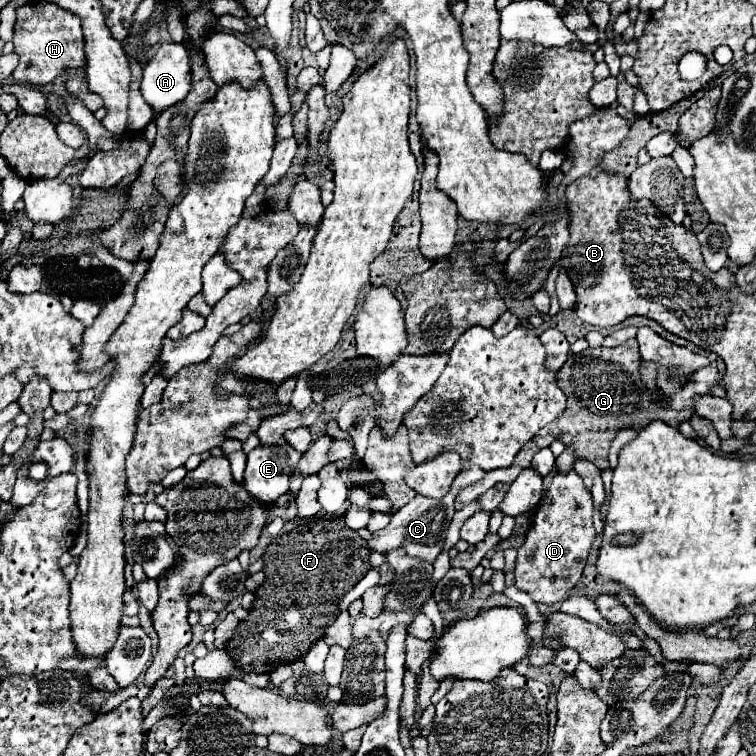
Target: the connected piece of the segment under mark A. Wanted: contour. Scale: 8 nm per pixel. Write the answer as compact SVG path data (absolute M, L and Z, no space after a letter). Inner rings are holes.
M163 42L157 50L157 54L149 60L149 64L143 70L143 82L141 82L141 92L145 102L161 112L177 102L181 102L191 90L191 56L189 50L183 44L177 42Z

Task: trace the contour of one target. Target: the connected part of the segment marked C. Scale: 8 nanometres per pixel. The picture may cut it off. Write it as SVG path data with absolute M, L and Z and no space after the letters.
M469 464L467 468L463 468L457 474L457 478L451 484L451 490L443 498L435 500L435 498L427 498L427 496L417 494L409 504L405 504L401 510L397 510L393 514L393 520L391 520L391 524L387 528L383 528L383 530L373 534L373 538L367 542L369 548L373 552L391 552L391 550L403 548L411 558L423 558L425 562L433 562L439 556L441 548L443 548L443 542L445 542L445 536L447 536L447 528L451 524L451 518L453 518L453 512L455 512L453 510L455 496L465 486L477 482L481 476L483 476L483 472L477 466Z

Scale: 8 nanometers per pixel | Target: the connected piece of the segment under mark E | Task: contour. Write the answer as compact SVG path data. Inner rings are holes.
M287 442L253 448L247 454L243 488L263 504L275 502L281 494L287 494L289 478L293 476L299 458L301 452Z

